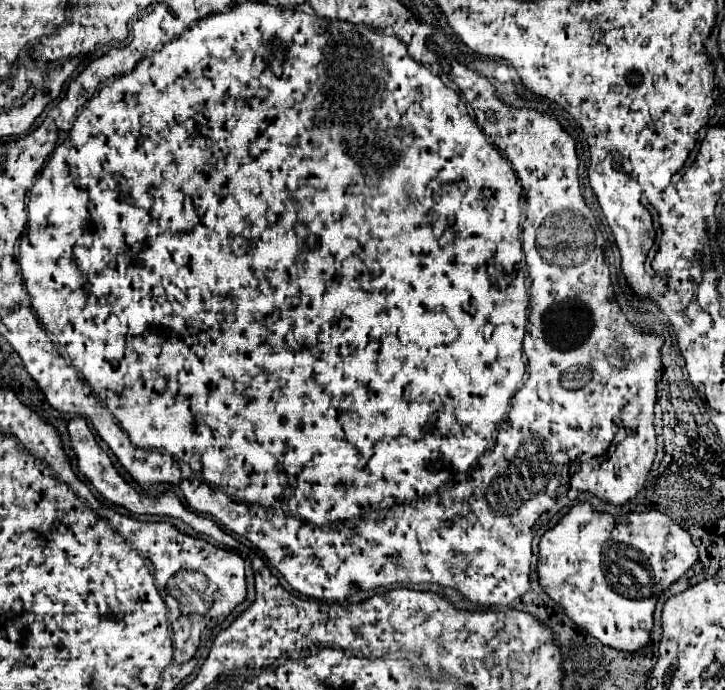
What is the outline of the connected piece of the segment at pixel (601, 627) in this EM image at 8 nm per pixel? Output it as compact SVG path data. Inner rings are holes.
M583 501L571 507L571 511L541 537L537 575L545 593L581 629L589 631L603 645L633 653L649 643L653 611L659 595L669 589L669 585L675 583L697 561L697 557L699 553L689 533L665 513L647 511L613 517L595 511L587 501Z

